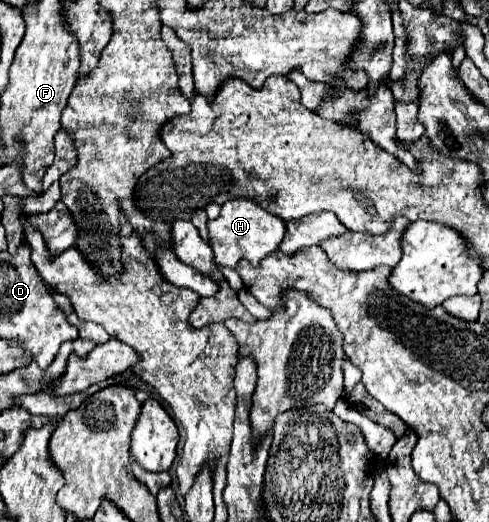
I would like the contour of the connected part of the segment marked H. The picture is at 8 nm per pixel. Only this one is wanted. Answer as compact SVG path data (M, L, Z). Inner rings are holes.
M246 198L230 200L222 206L220 218L208 220L208 238L214 250L214 264L236 268L240 260L248 260L250 264L258 264L262 258L278 250L282 238L286 234L286 226L282 218L270 214L260 204L250 202Z

